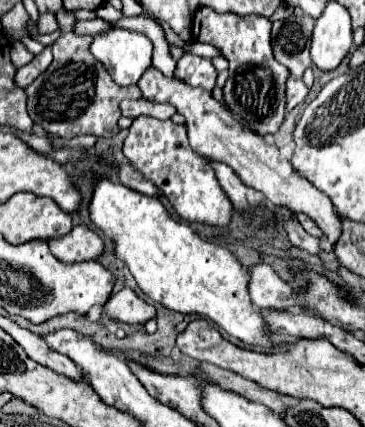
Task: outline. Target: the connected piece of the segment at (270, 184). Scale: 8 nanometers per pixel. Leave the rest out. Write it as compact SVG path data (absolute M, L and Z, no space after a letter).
M149 68L137 84L141 88L141 94L145 100L151 102L169 102L177 108L179 114L187 118L187 134L191 148L201 154L209 156L211 160L223 162L233 168L233 172L253 190L259 190L265 194L265 198L275 204L291 210L293 214L307 214L327 236L327 240L335 246L341 236L341 220L325 192L315 188L309 180L303 180L301 176L295 176L291 172L291 162L281 158L279 148L275 144L267 144L259 134L245 128L239 120L233 118L233 114L217 102L211 92L205 92L203 88L193 88L189 84L183 84L181 80L163 76L157 68Z

